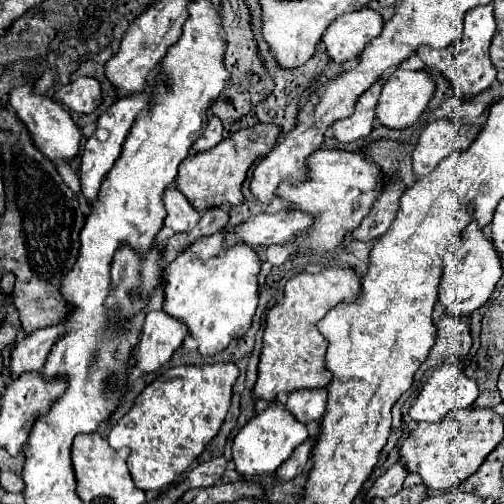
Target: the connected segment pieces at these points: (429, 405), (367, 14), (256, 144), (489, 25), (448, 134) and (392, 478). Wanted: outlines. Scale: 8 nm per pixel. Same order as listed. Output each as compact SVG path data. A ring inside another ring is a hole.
M446 364L432 372L416 402L410 406L410 418L416 422L438 422L452 410L470 408L476 398L476 382L458 364Z
M370 8L338 16L324 32L322 46L332 62L344 64L360 56L364 46L382 32L382 18Z
M256 124L252 128L242 128L234 132L230 138L222 140L218 146L206 152L198 152L194 156L188 156L184 164L178 168L178 190L188 198L188 202L198 210L204 212L214 206L238 206L242 204L242 182L246 178L248 168L252 162L264 154L268 154L276 138L280 136L280 126L276 124Z
M486 4L476 10L472 8L472 12L468 12L464 20L464 36L460 42L454 42L442 50L418 48L416 54L422 58L426 68L440 72L460 96L476 96L496 82L496 70L492 68L490 54L488 54L494 32L496 32L496 20L492 12L492 4Z
M436 120L430 122L412 152L412 170L414 176L426 176L430 174L440 160L450 156L456 150L456 136L458 136L458 124L454 120Z
M402 462L392 464L392 466L372 484L372 488L368 490L368 498L378 498L378 496L380 496L380 498L388 498L388 496L400 492L406 476L408 476L408 470L406 470L406 466L404 466Z

